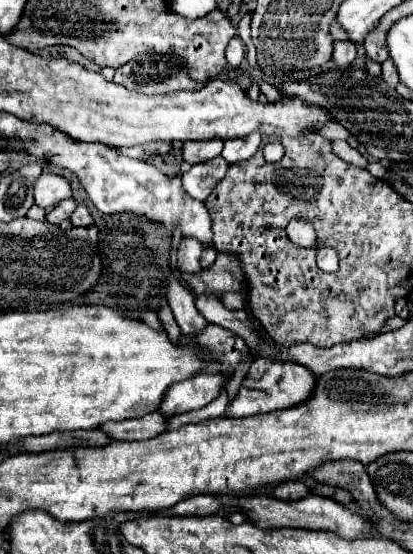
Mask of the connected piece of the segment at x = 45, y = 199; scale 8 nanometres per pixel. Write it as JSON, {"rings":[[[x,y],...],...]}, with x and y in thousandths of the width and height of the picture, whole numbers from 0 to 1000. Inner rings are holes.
{"rings":[[[107,312],[82,334],[82,363],[97,374],[131,374],[155,359],[174,359],[174,338],[160,319]]]}

